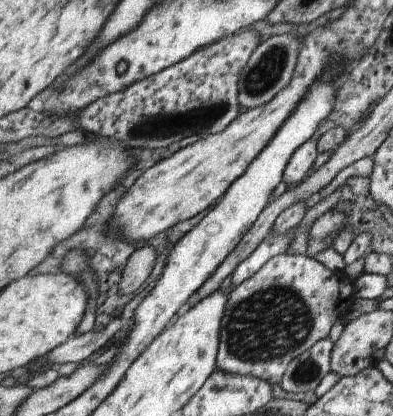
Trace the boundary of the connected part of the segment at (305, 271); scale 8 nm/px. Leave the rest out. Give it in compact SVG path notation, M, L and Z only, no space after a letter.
M281 253L273 258L270 258L255 274L253 274L253 276L246 278L243 282L241 282L241 284L239 284L239 286L233 287L230 290L231 292L228 294L226 309L219 331L220 341L216 356L217 368L226 373L257 377L261 381L270 383L271 386L280 384L281 379L283 378L283 373L286 371L287 365L291 362L291 360L293 360L296 356L303 354L303 352L305 352L308 348L311 348L311 346L313 346L313 344L315 344L318 340L329 338L329 331L336 320L343 322L345 314L351 310L355 300L352 285L353 281L343 273L330 271L321 262L317 261L313 257L308 257L307 255Z

